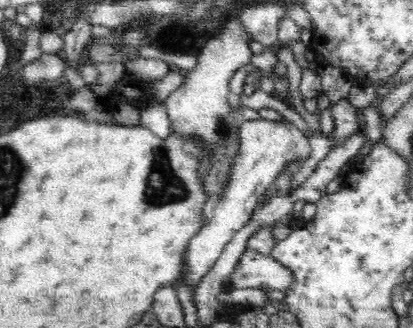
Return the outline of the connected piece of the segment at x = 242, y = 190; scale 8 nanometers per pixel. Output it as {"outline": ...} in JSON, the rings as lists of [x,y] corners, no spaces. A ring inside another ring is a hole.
{"outline":[[[263,118],[245,120],[239,128],[239,134],[240,148],[234,159],[231,179],[225,187],[225,193],[220,197],[221,203],[217,203],[217,207],[213,208],[209,223],[189,239],[184,283],[189,285],[191,291],[195,290],[197,283],[201,283],[203,275],[211,271],[211,267],[219,259],[225,245],[235,237],[235,233],[245,227],[260,201],[260,196],[265,194],[267,187],[275,181],[285,165],[295,159],[309,159],[311,155],[307,136],[285,118],[281,121]]]}

